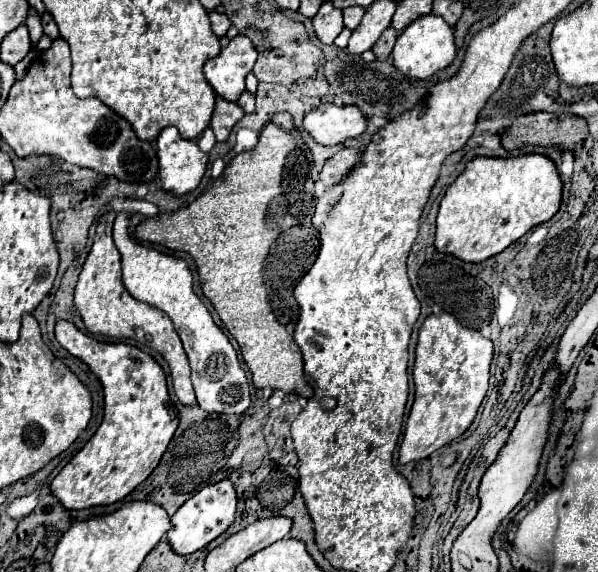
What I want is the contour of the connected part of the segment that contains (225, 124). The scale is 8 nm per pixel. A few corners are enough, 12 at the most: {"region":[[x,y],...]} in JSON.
{"region":[[216,97],[212,131],[226,141],[244,111],[234,101]]}

